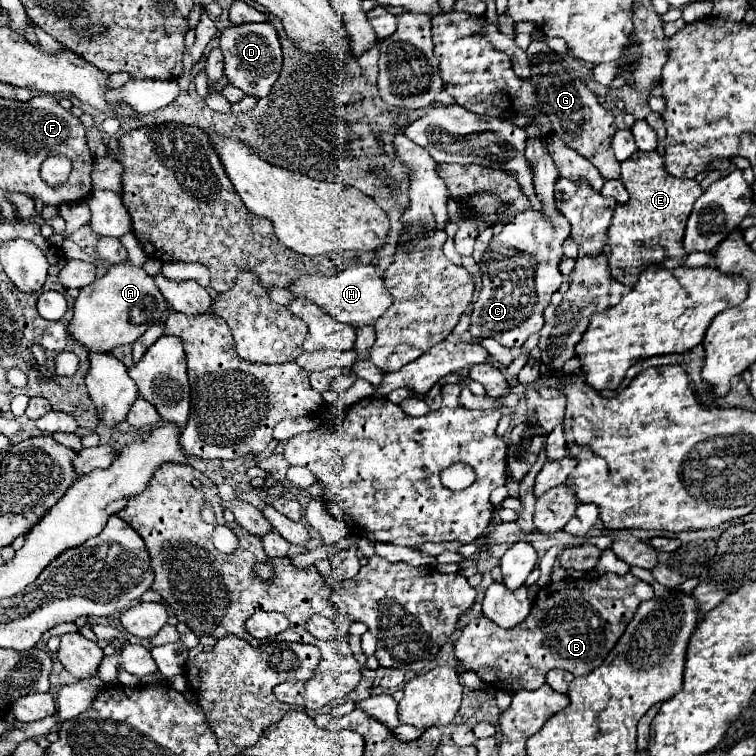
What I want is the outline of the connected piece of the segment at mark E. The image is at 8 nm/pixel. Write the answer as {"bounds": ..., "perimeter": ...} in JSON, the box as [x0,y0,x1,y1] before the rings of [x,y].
{"bounds":[609,152,701,288],"perimeter":[[[635,152],[631,160],[621,164],[621,182],[627,188],[631,200],[627,206],[617,206],[609,226],[609,268],[611,276],[633,288],[639,274],[651,264],[663,268],[683,266],[687,252],[683,248],[683,234],[687,218],[693,210],[693,202],[701,196],[697,180],[675,180],[665,170],[663,158],[657,152]]]}

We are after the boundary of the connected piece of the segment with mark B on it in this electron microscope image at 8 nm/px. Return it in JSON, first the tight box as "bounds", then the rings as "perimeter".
{"bounds":[455,574,653,692],"perimeter":[[[603,574],[599,580],[561,580],[557,584],[547,584],[547,594],[543,604],[535,602],[529,616],[511,630],[499,628],[485,616],[473,618],[469,626],[461,632],[459,640],[455,642],[455,656],[463,664],[465,670],[473,670],[483,682],[495,686],[503,692],[517,692],[521,688],[535,690],[545,684],[545,676],[553,668],[567,668],[575,676],[585,676],[593,672],[607,654],[613,650],[621,634],[625,632],[627,624],[635,616],[641,602],[653,598],[653,586],[635,578],[633,574],[617,576],[617,574]]]}

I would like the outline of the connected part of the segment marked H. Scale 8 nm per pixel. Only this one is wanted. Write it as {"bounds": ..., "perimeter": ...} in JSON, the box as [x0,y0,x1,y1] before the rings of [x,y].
{"bounds":[289,264,393,328],"perimeter":[[[353,264],[347,270],[343,270],[341,274],[331,276],[331,278],[305,276],[299,282],[295,282],[289,290],[307,300],[315,300],[315,304],[319,304],[327,314],[331,314],[337,320],[351,324],[355,328],[375,324],[375,320],[379,320],[387,312],[387,308],[393,304],[393,298],[391,298],[387,286],[383,284],[383,278],[377,274],[375,266],[371,266],[371,264],[369,266]]]}

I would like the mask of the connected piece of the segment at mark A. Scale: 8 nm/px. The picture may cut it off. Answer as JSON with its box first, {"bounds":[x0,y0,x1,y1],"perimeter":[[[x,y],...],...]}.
{"bounds":[67,232,165,352],"perimeter":[[[131,232],[123,234],[121,244],[127,248],[129,262],[111,266],[109,272],[101,278],[97,278],[93,284],[81,288],[75,306],[73,306],[73,318],[67,326],[69,336],[85,346],[85,350],[91,352],[111,352],[117,346],[133,344],[153,322],[161,318],[165,312],[165,298],[155,286],[153,278],[143,272],[143,264],[147,260],[147,254],[139,240]]]}

